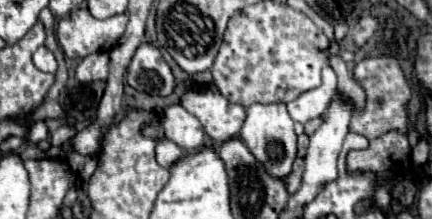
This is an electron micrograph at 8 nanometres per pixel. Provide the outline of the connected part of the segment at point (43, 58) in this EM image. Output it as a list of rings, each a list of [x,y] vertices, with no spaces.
[[[40,46],[36,52],[34,52],[34,66],[42,72],[50,72],[54,74],[56,72],[56,58],[54,54],[46,48],[46,46]]]

